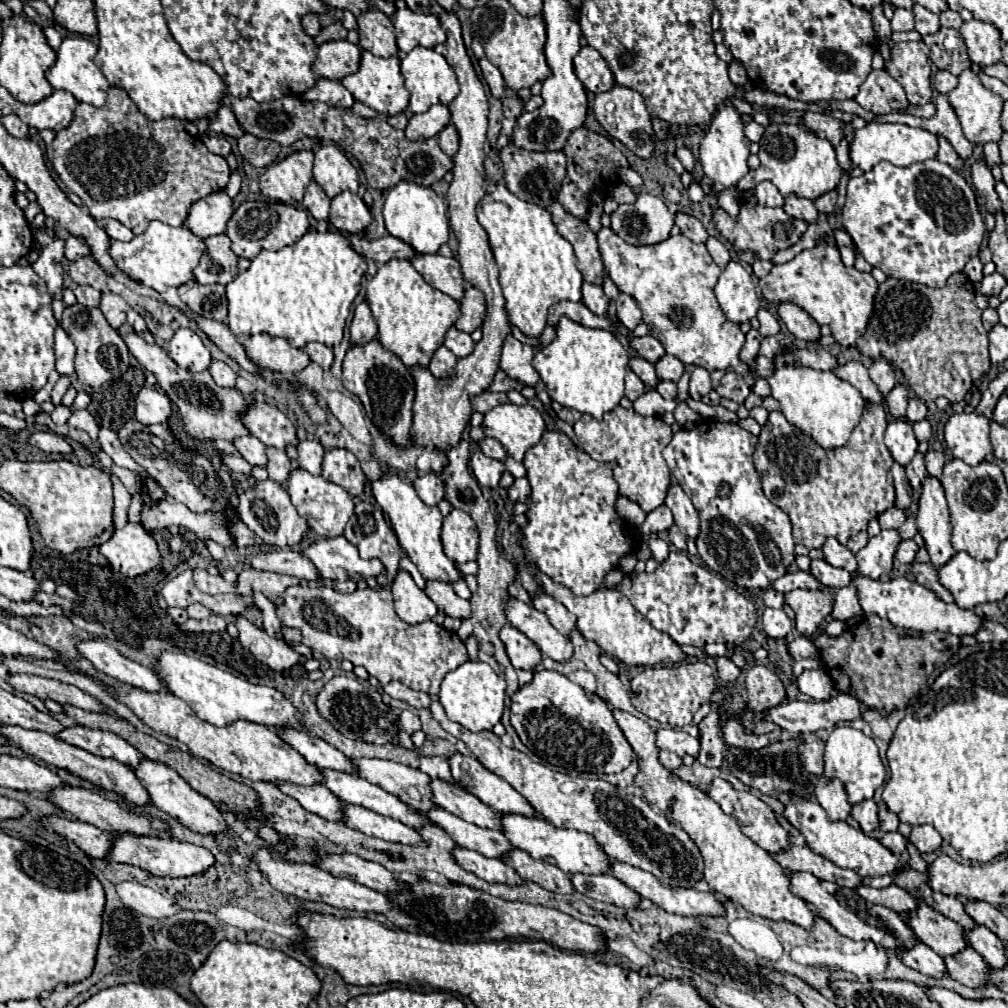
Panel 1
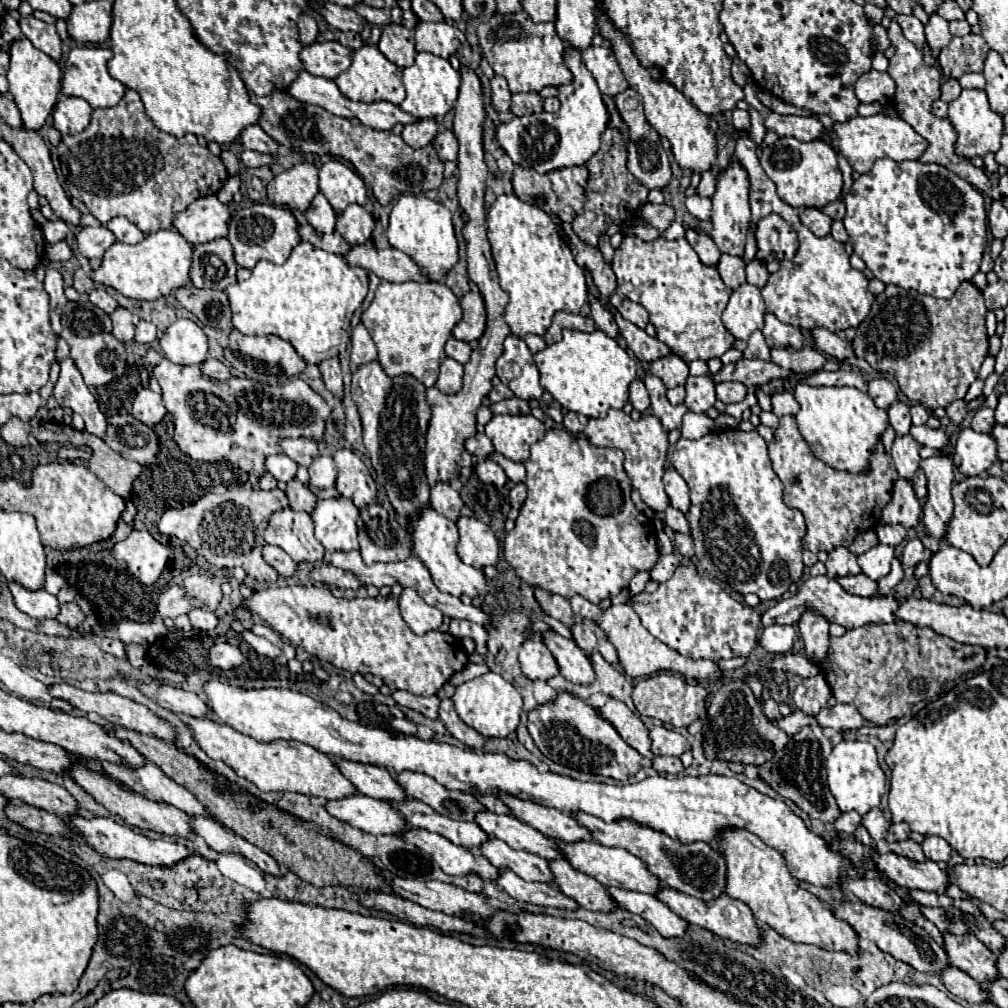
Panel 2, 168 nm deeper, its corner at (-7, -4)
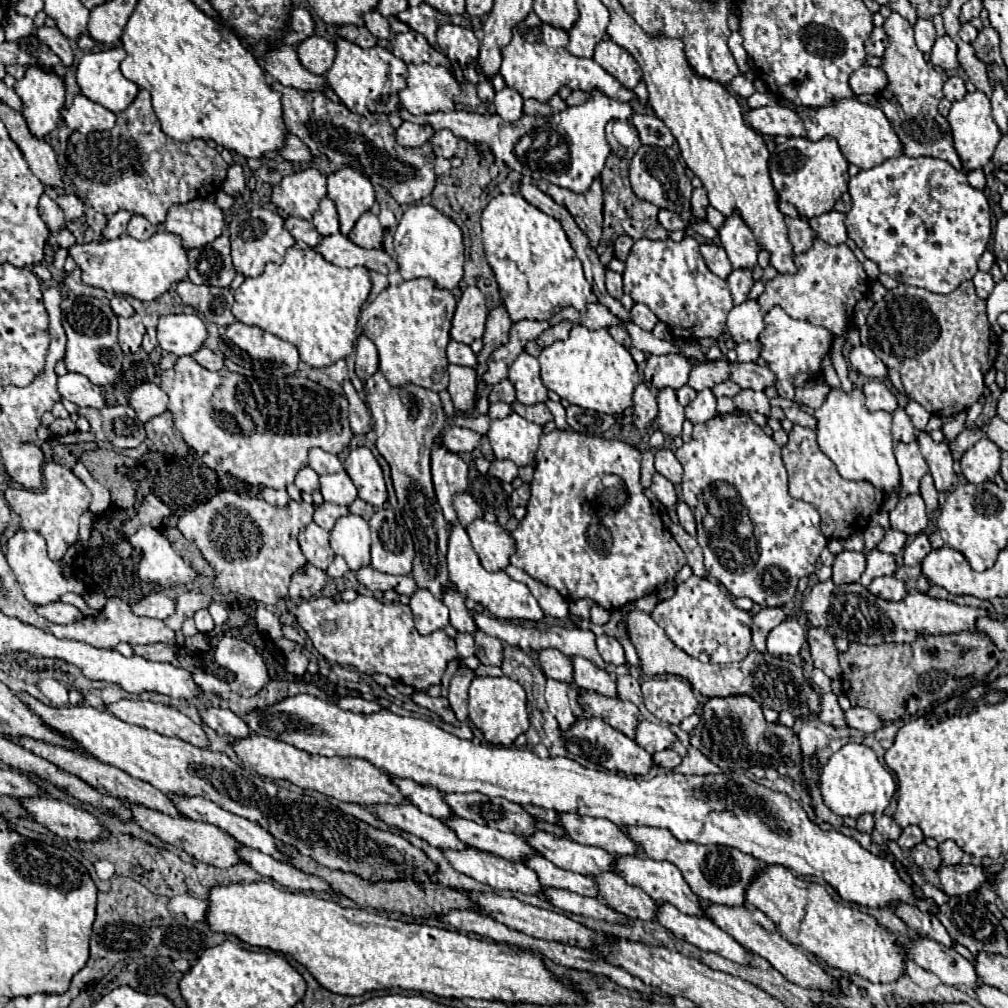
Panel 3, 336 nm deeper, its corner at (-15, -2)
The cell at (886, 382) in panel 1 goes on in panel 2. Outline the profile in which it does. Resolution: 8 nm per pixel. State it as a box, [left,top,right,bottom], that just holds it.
[867,378,897,410]

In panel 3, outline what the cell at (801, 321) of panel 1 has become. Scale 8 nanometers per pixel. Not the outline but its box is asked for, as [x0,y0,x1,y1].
[847,346,887,378]

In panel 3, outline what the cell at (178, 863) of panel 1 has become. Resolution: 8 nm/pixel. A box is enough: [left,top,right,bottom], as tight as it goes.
[21,796,107,842]

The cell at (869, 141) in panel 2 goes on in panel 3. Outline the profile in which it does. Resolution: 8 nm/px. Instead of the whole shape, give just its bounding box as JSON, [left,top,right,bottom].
[803,100,903,170]

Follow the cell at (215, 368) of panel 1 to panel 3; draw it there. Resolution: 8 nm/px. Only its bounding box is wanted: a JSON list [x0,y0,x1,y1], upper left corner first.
[193,348,225,372]

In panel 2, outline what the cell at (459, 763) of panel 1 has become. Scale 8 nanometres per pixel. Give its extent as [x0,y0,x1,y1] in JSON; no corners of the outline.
[499,796,591,842]

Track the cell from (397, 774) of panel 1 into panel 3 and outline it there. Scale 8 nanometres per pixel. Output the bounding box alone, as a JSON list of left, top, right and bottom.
[443,792,563,836]

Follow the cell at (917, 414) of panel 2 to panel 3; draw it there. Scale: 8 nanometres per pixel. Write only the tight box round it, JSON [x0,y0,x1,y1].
[905,402,931,430]

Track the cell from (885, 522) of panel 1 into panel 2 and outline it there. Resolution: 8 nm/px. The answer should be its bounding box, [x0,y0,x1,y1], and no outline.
[875,524,907,546]

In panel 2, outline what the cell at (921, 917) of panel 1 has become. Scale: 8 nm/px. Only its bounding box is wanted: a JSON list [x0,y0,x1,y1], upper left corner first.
[943,934,999,984]

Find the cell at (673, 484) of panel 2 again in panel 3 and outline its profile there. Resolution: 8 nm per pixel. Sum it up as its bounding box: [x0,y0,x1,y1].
[655,448,683,486]

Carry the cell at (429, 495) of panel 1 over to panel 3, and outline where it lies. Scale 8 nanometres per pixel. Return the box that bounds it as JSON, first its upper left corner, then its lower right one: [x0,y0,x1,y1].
[453,492,483,526]

